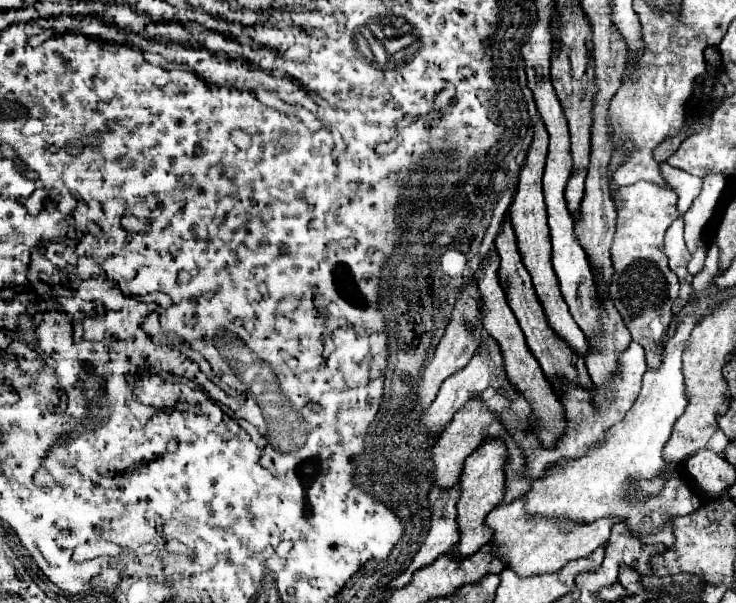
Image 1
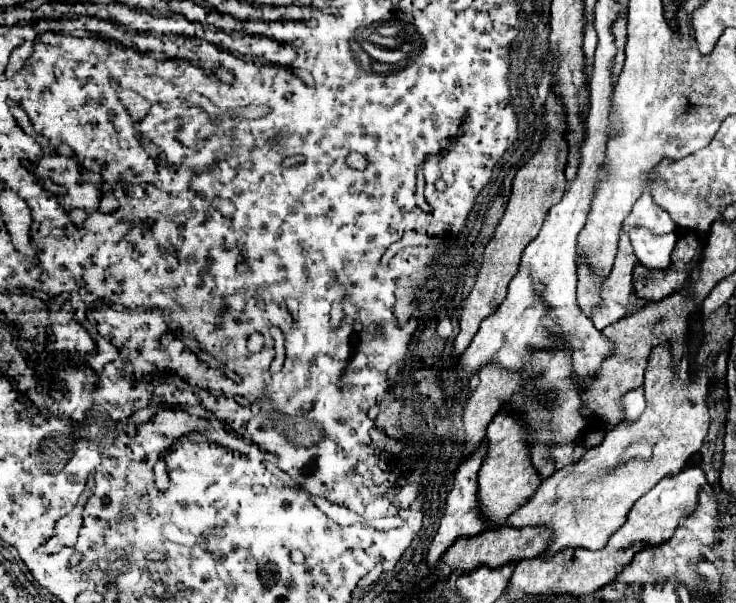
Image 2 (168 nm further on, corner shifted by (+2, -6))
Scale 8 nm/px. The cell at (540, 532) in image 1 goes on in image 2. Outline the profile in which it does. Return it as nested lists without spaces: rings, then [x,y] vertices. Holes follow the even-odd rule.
[[[650,363],[646,369],[646,379],[644,379],[644,395],[646,395],[644,413],[632,423],[622,421],[618,427],[614,427],[612,431],[606,433],[606,439],[602,445],[588,449],[582,459],[556,471],[552,477],[544,479],[542,485],[538,487],[538,491],[518,511],[514,511],[508,517],[506,525],[510,525],[510,527],[526,527],[526,525],[552,527],[554,539],[544,555],[554,555],[554,553],[562,551],[564,547],[602,549],[604,543],[610,539],[610,535],[620,525],[624,525],[632,505],[642,495],[646,495],[660,479],[664,479],[666,475],[678,473],[686,465],[686,461],[696,451],[700,451],[702,441],[708,433],[708,425],[710,425],[710,415],[708,415],[708,407],[706,407],[709,382],[709,368],[706,365],[699,366],[694,378],[682,381],[682,379],[652,379],[652,363]],[[636,439],[648,439],[648,443],[652,443],[652,457],[650,459],[628,459],[628,463],[620,463],[620,455],[622,455],[624,447],[628,447],[628,443],[636,443]]]

